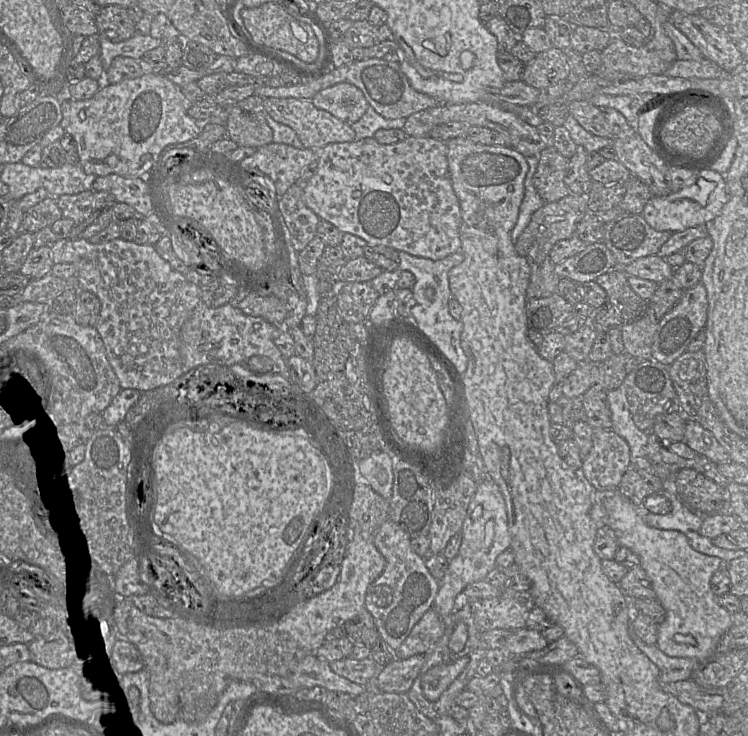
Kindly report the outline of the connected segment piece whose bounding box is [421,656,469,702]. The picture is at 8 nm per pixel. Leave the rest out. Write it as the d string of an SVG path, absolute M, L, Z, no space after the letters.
M464 656L452 663L439 664L429 669L421 681L422 692L425 698L430 702L437 701L465 669L468 661L468 656Z

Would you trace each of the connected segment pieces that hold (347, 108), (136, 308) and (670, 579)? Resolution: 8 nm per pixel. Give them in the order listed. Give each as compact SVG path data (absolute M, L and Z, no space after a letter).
M345 82L319 91L311 101L317 108L350 125L358 121L369 107L362 91Z
M122 238L100 244L92 244L86 239L58 239L51 247L51 255L54 264L73 264L80 289L92 292L99 298L101 311L96 329L122 389L132 388L145 392L170 384L183 375L180 333L201 301L202 289L174 270L157 253L154 245L140 245Z
M618 490L600 494L599 499L606 511L606 524L616 534L619 546L629 548L640 558L640 566L651 580L656 598L666 610L665 620L658 626L658 648L670 657L693 658L698 662L711 658L717 645L732 624L731 613L722 607L710 586L713 574L726 562L719 557L705 555L694 550L685 534L677 530L662 530L650 527L643 518L642 506L637 507Z

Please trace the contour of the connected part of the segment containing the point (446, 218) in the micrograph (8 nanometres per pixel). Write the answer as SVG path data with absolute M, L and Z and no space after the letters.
M407 136L395 144L381 144L374 137L352 142L331 143L318 151L316 173L303 189L304 201L320 220L326 220L342 233L416 257L441 260L461 248L461 208L453 190L445 141L431 136Z

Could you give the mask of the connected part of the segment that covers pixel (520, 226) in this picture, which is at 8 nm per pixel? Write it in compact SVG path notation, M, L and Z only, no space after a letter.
M539 156L526 157L526 160L529 170L524 181L525 192L520 205L518 219L511 231L513 244L515 244L521 233L528 226L533 213L545 204L545 201L540 197L533 184L533 176L537 170Z

